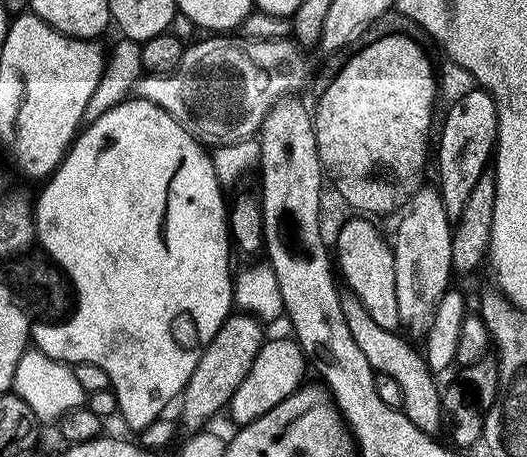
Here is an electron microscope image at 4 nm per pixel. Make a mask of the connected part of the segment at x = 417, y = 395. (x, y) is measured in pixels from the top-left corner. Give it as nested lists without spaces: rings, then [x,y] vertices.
[[[343,292],[340,293],[339,299],[341,312],[345,312],[345,324],[349,324],[349,333],[353,335],[353,340],[357,340],[357,348],[361,348],[361,353],[365,355],[365,360],[369,360],[371,369],[376,375],[391,379],[399,386],[403,414],[407,415],[410,422],[421,431],[436,435],[442,429],[442,393],[424,355],[416,353],[402,333],[381,328],[381,324],[377,324],[377,320],[369,316],[357,295]]]

